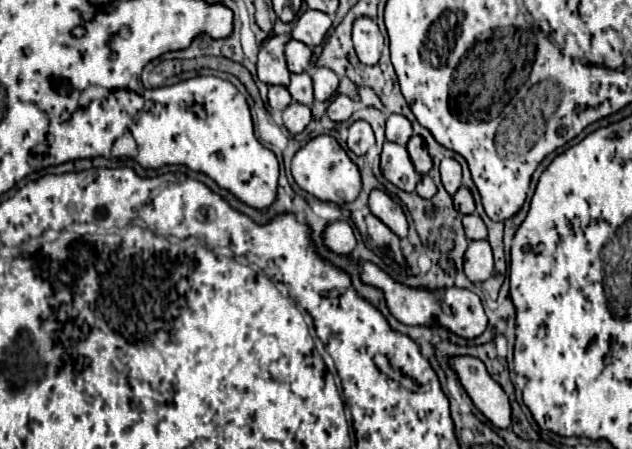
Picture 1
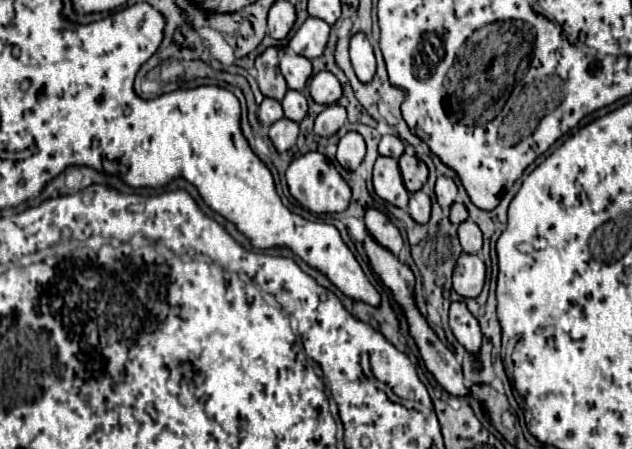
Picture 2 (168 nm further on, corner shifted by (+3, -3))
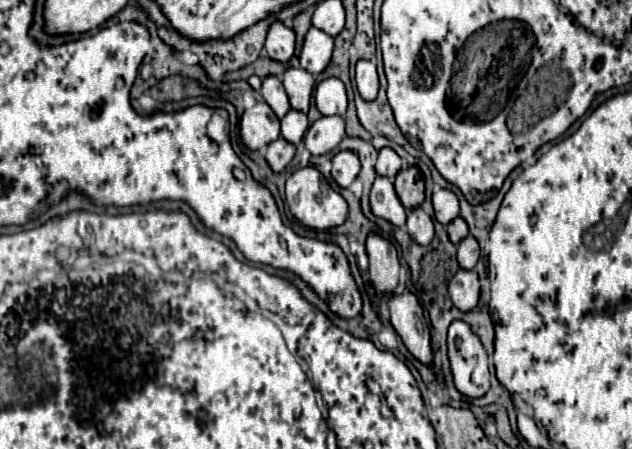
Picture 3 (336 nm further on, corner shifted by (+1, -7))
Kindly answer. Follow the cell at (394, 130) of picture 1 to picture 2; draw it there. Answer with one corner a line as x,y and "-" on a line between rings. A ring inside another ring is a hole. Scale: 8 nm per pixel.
389,133
385,137
381,137
379,141
379,155
385,155
385,157
393,157
393,159
399,159
403,155
403,143
397,135

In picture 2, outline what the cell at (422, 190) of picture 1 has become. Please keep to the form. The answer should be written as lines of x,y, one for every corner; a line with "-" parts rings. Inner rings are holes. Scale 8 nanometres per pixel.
423,191
411,193
409,195
409,215
411,215
411,219
415,223
423,225
423,223
427,223
429,213
431,213
431,199
429,199
429,195
423,193

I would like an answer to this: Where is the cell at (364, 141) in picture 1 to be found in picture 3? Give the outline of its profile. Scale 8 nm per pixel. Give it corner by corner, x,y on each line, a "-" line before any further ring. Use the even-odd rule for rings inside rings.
339,151
333,157
331,175
339,187
349,187
353,179
359,175
359,171
361,171
361,163
353,151

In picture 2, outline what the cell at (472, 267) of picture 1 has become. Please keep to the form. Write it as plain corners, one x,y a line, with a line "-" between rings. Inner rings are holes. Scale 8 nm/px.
463,253
453,269
453,289
463,299
473,299
485,285
485,263
477,255

